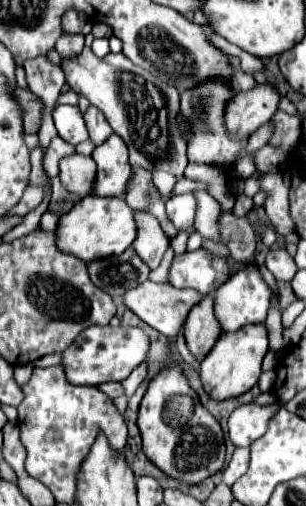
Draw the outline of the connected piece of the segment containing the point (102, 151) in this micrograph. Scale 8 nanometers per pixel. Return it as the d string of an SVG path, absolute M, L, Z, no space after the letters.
M113 133L103 145L93 149L91 155L97 163L97 181L93 195L123 197L125 183L131 177L131 165L125 141Z

